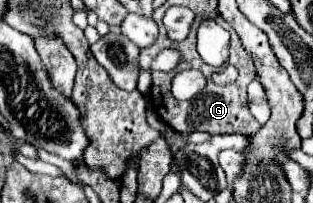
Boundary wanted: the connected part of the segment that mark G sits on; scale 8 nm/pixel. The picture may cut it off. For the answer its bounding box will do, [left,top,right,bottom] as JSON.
[152,34,260,134]

